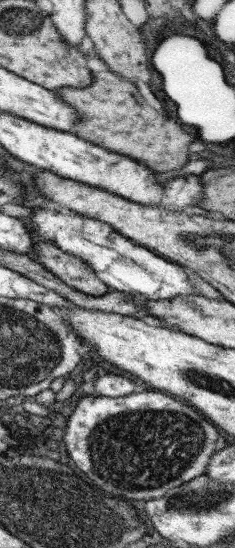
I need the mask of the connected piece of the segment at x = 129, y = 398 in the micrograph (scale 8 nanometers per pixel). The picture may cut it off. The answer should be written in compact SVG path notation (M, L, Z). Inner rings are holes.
M153 389L131 392L118 398L85 395L67 411L66 418L63 441L75 467L92 479L99 492L123 499L159 499L170 489L205 473L219 437L217 427L187 401Z

